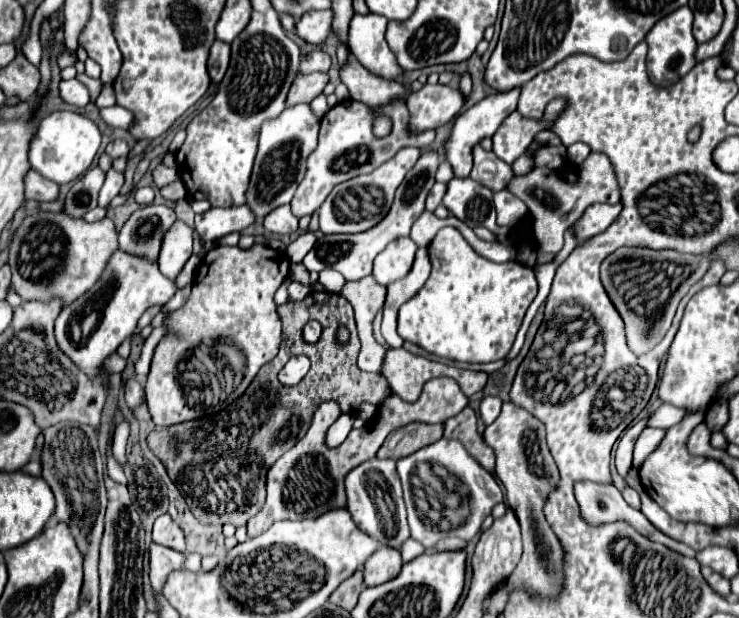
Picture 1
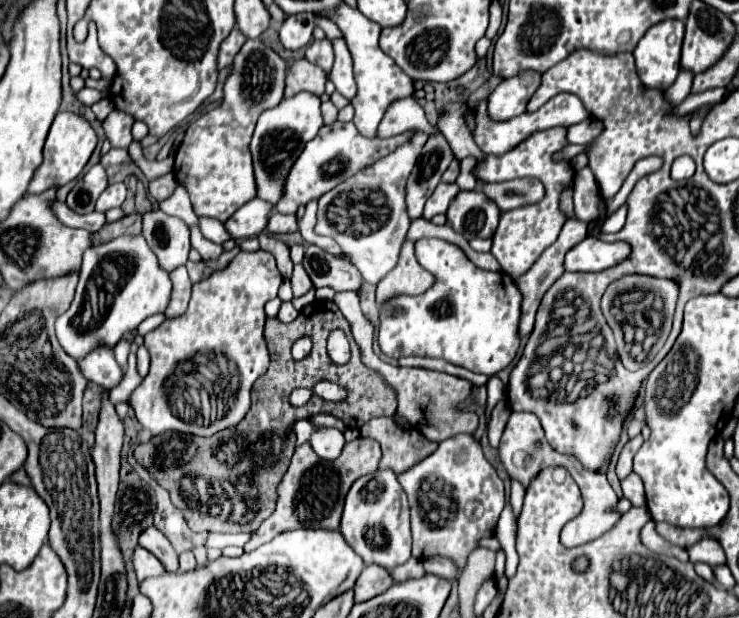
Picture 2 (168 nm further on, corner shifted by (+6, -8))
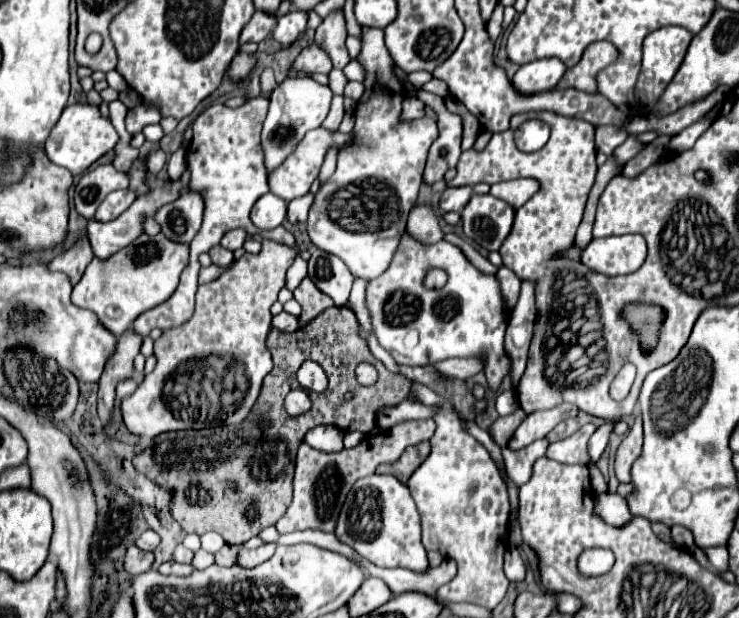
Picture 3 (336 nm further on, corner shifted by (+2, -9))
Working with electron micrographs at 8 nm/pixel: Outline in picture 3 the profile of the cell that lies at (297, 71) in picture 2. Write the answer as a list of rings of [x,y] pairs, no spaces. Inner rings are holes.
[[[310,43],[306,49],[300,51],[300,55],[290,65],[288,77],[312,77],[314,73],[328,75],[330,71],[332,71],[332,63],[328,55],[316,43]]]

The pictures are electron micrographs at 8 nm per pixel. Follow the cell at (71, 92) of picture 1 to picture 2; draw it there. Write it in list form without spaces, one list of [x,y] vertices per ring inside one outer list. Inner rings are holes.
[[[82,88],[82,90],[80,90],[76,96],[78,96],[78,100],[80,100],[80,102],[84,102],[86,106],[92,106],[94,102],[102,100],[104,96],[108,98],[108,96],[110,96],[110,92],[108,92],[108,90],[100,92],[100,90],[92,90],[92,88]]]

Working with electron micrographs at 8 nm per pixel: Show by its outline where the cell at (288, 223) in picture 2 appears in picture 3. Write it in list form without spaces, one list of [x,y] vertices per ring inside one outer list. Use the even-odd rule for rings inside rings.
[[[308,193],[308,195],[304,195],[304,197],[300,197],[300,199],[294,199],[294,201],[290,201],[288,203],[288,221],[290,223],[306,223],[306,215],[308,215],[308,211],[310,211],[310,207],[312,207],[312,193]]]

